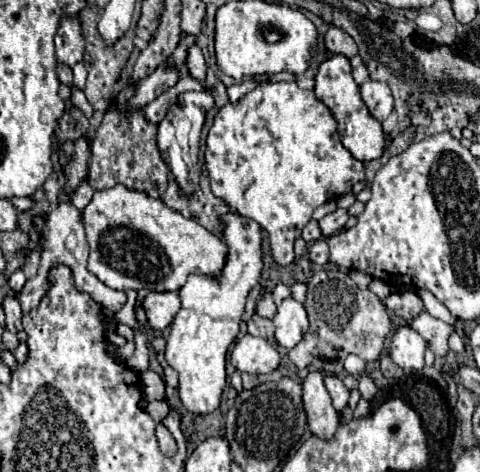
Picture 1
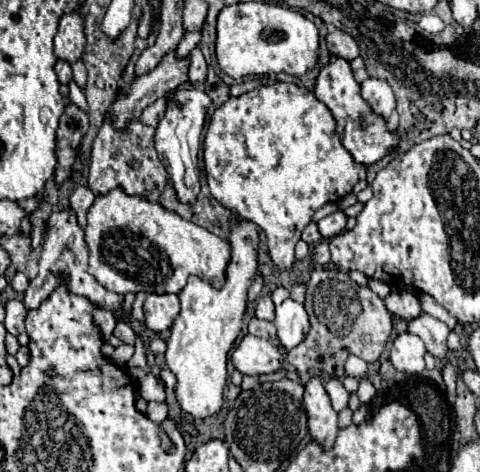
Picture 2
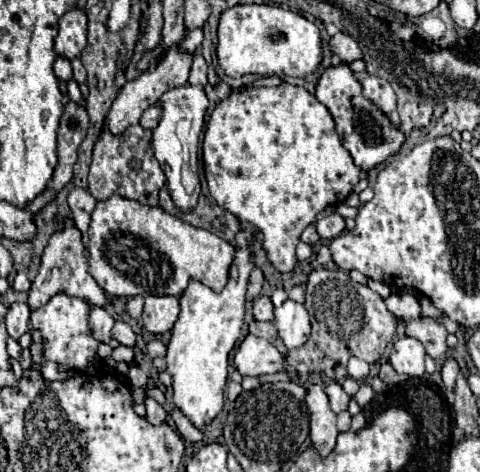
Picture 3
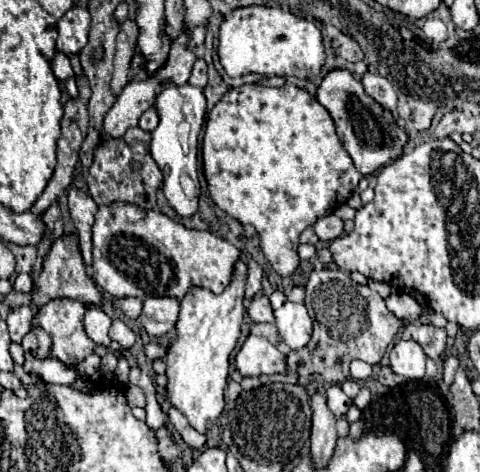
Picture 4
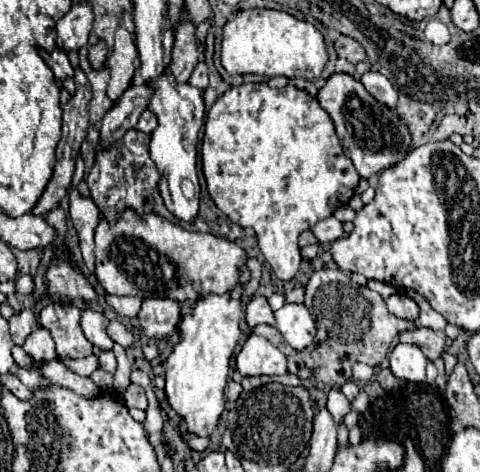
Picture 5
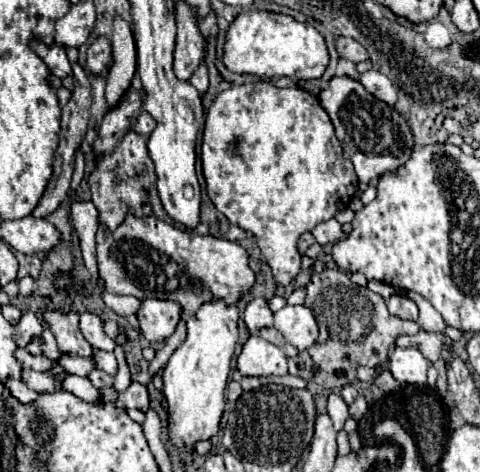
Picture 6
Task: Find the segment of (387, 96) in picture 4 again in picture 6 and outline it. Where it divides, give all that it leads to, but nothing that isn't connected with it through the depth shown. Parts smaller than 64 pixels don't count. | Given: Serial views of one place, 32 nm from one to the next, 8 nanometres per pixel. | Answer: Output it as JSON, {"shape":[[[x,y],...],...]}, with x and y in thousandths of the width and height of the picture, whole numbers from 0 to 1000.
{"shape":[[[767,148],[750,161],[750,178],[771,195],[779,199],[788,212],[800,212],[804,220],[821,225],[825,216],[825,186],[817,182],[817,174],[788,148]]]}

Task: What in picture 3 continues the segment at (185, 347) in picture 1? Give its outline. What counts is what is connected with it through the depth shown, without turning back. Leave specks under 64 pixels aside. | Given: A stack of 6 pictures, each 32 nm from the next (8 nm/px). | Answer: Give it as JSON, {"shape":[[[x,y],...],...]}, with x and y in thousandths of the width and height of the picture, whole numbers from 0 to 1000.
{"shape":[[[513,487],[492,500],[492,547],[479,568],[479,593],[471,610],[450,623],[425,602],[400,593],[388,619],[375,627],[375,669],[363,686],[358,716],[350,725],[350,792],[358,797],[358,847],[367,864],[413,907],[425,911],[467,860],[467,822],[475,801],[475,754],[500,712],[508,686],[513,602],[525,572],[521,517],[529,500]]]}

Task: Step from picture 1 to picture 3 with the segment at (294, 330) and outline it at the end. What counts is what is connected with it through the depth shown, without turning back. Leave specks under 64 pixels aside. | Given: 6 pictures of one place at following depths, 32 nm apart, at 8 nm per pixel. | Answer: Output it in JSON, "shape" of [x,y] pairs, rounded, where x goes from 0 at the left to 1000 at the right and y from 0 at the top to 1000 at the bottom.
{"shape":[[[596,636],[583,653],[571,657],[571,686],[579,695],[579,712],[592,720],[600,737],[625,737],[646,712],[646,669],[633,644]]]}

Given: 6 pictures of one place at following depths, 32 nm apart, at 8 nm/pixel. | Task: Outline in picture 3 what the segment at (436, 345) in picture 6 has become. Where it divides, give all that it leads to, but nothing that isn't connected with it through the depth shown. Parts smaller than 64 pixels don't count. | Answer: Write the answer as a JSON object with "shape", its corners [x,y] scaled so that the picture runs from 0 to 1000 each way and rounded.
{"shape":[[[871,674],[863,682],[846,686],[846,712],[867,716],[879,725],[888,750],[896,750],[904,763],[925,758],[929,750],[929,695],[908,686],[900,674]]]}

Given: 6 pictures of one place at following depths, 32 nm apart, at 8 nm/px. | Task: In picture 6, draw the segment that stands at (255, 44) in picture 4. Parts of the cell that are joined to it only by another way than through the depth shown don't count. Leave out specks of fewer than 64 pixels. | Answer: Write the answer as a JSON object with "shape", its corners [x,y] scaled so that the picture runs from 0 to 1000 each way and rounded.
{"shape":[[[508,25],[475,59],[467,93],[467,136],[492,157],[533,157],[546,165],[613,161],[617,169],[658,169],[675,157],[688,131],[671,72],[646,55],[617,47],[604,34],[575,25]]]}

